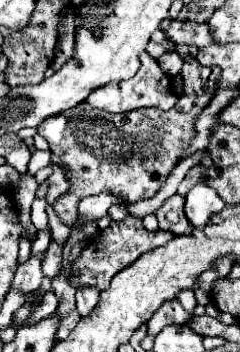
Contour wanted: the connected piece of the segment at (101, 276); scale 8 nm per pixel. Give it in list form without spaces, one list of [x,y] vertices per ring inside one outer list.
[[[129,217],[129,219],[123,219],[123,221],[111,221],[111,225],[107,229],[99,231],[95,237],[87,239],[85,249],[81,251],[79,259],[73,263],[73,277],[71,277],[71,281],[77,287],[81,287],[81,285],[93,285],[99,291],[105,291],[105,289],[109,289],[111,277],[117,271],[121,271],[127,265],[131,265],[133,261],[137,261],[143,253],[169,243],[171,239],[173,239],[173,233],[147,231],[141,225],[141,219],[135,219],[135,217]]]

